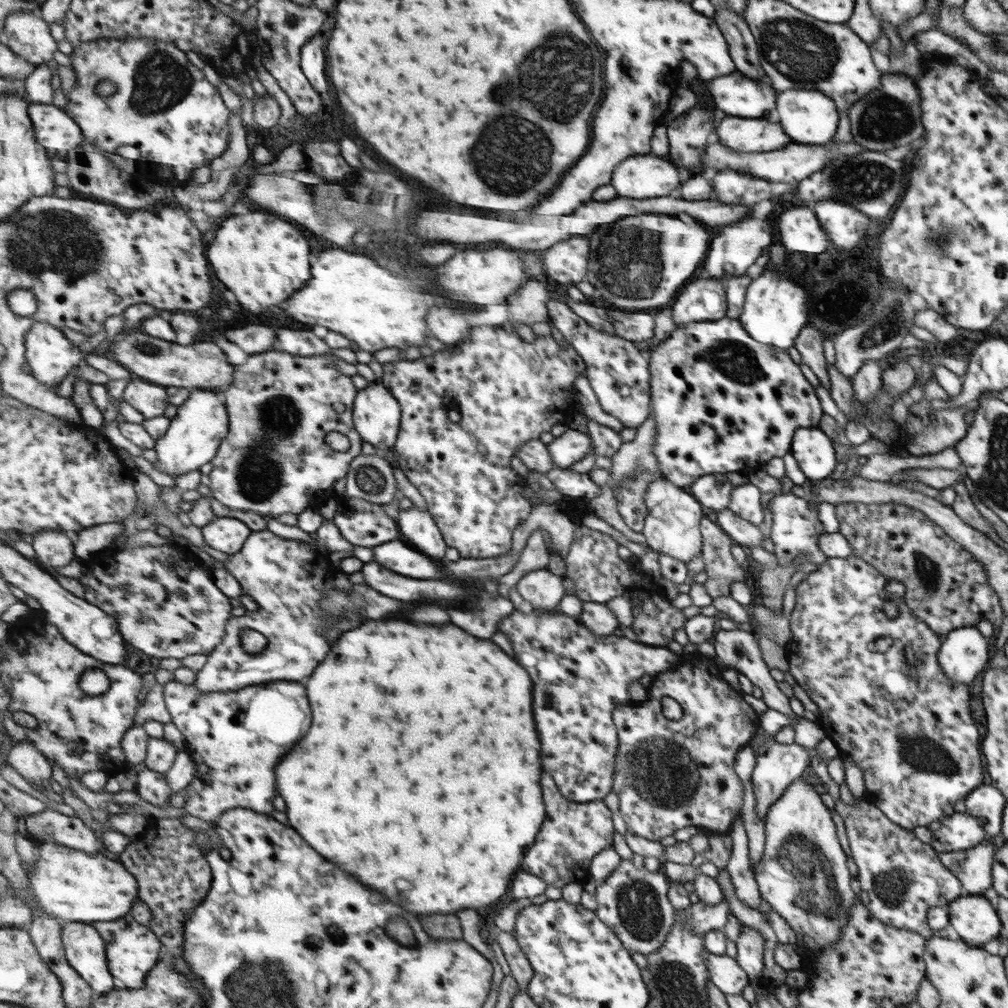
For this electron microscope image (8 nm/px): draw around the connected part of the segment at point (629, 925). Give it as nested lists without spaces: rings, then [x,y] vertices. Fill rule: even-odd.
[[[623,859],[617,870],[598,888],[596,913],[620,937],[629,952],[646,956],[664,943],[673,924],[673,908],[667,902],[665,892],[668,892],[667,880],[659,870],[637,869],[631,860]]]

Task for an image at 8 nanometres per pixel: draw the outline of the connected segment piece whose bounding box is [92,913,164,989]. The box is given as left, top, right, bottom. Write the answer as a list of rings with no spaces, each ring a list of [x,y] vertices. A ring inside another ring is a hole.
[[[132,913],[119,920],[92,923],[105,939],[108,947],[108,965],[119,985],[127,988],[145,988],[147,974],[155,968],[164,953],[164,943],[152,929],[135,920]]]

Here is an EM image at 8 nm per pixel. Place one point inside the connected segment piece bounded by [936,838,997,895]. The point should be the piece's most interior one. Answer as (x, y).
(972, 867)

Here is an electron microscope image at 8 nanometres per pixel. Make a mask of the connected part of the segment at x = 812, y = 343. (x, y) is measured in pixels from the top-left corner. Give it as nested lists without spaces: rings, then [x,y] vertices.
[[[805,325],[805,328],[799,332],[799,336],[795,338],[795,348],[797,354],[801,356],[801,362],[807,365],[818,378],[819,385],[830,388],[827,365],[824,362],[823,341],[821,331],[811,325]]]

